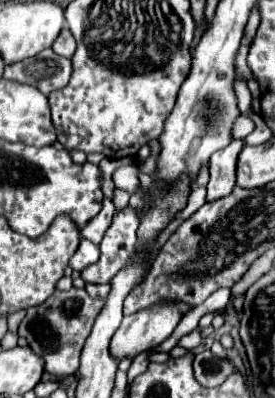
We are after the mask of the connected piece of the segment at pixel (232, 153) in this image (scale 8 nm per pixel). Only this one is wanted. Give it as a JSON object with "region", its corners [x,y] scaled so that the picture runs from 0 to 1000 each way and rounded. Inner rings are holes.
{"region":[[[851,347],[822,377],[793,377],[793,387],[764,392],[764,457],[756,457],[756,487],[749,508],[778,508],[858,467],[858,412],[865,412],[865,387],[887,372],[887,352]]]}

